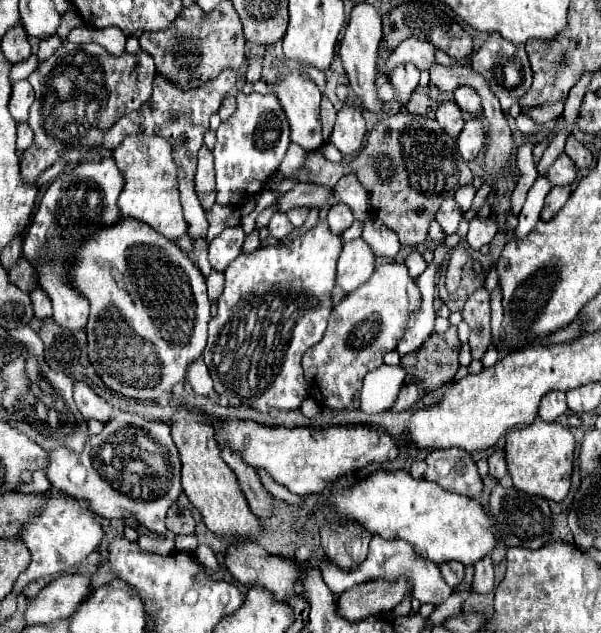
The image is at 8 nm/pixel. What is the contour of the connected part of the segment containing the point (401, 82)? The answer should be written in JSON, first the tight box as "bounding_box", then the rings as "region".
{"bounding_box":[390,64,420,108],"region":[[[404,64],[400,68],[394,70],[394,74],[390,76],[390,82],[398,94],[398,102],[402,108],[408,106],[416,86],[418,86],[418,78],[420,78],[420,70],[412,64]]]}

